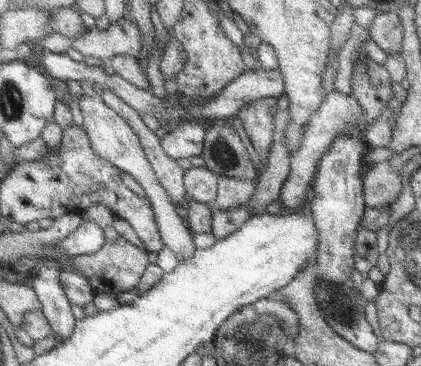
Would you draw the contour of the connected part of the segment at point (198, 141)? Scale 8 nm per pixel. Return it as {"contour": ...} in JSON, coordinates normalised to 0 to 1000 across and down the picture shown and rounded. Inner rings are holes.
{"contour":[[[442,328],[409,344],[404,361],[380,383],[385,410],[416,440],[475,426],[492,336],[487,328]]]}

